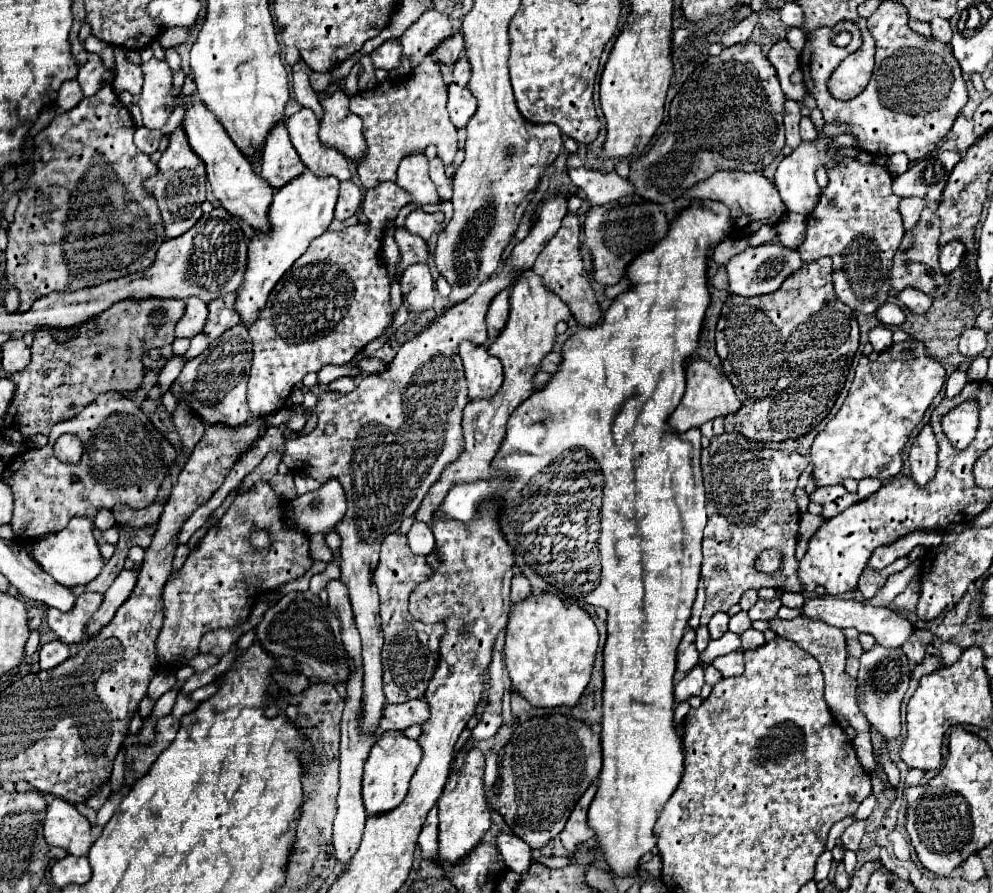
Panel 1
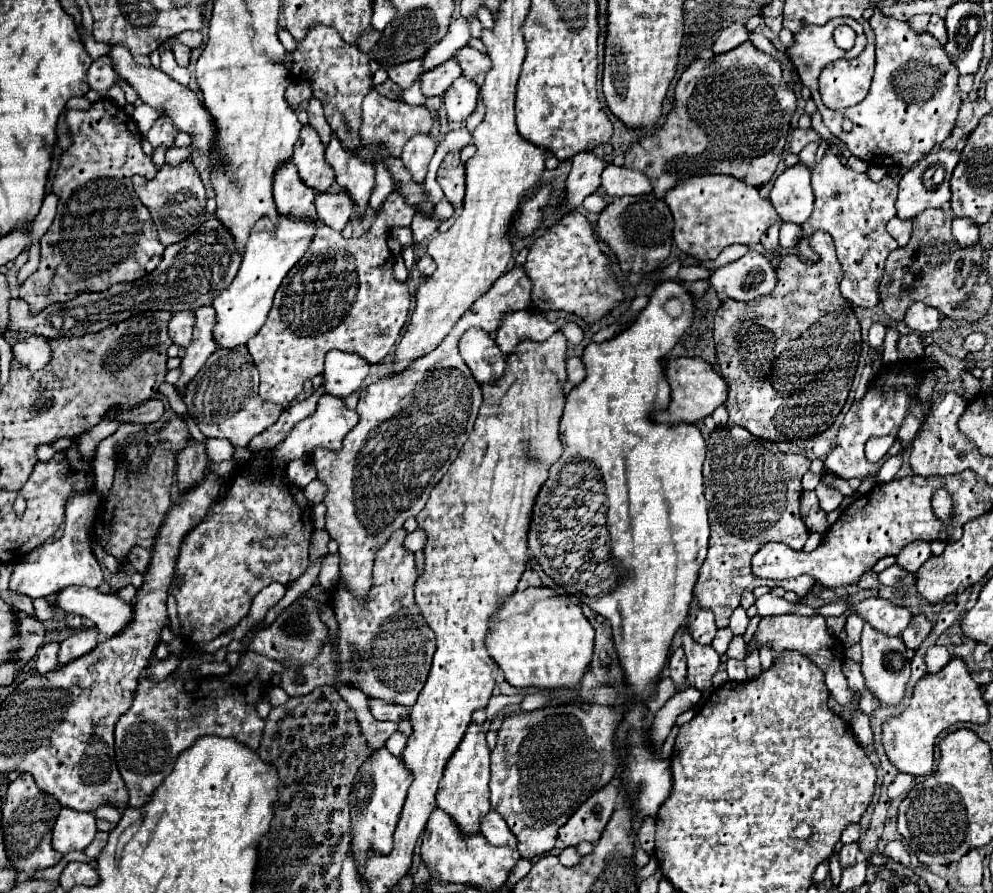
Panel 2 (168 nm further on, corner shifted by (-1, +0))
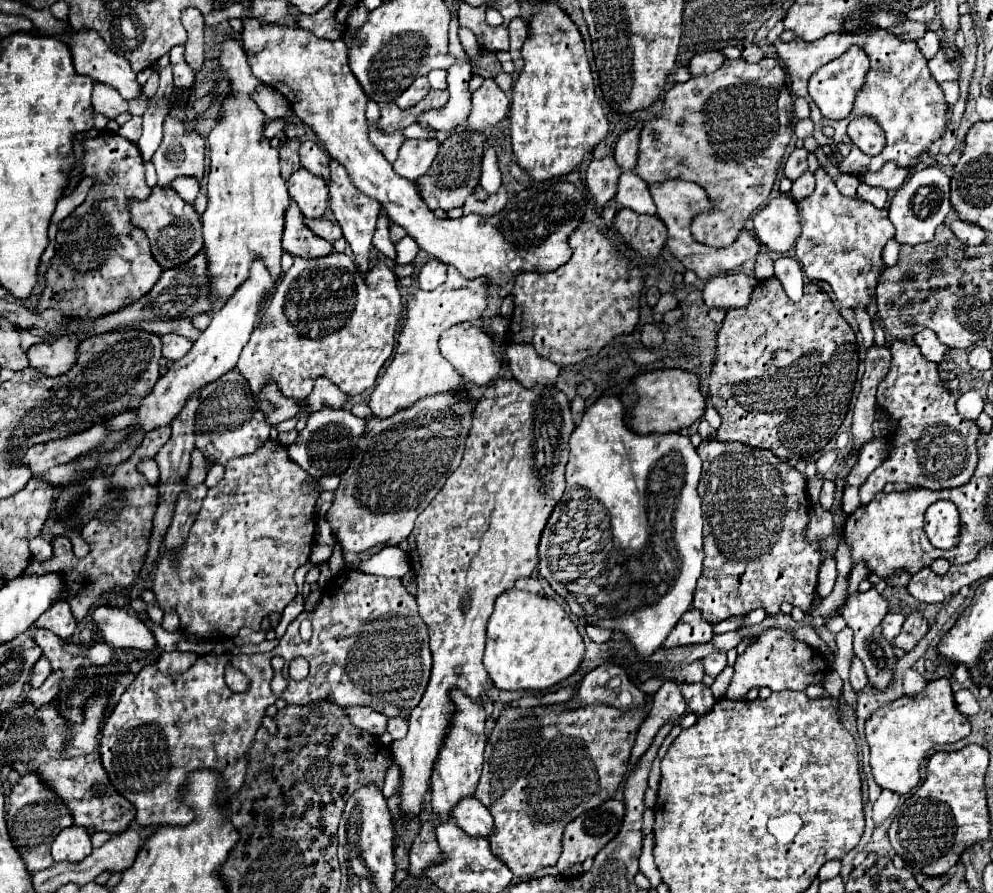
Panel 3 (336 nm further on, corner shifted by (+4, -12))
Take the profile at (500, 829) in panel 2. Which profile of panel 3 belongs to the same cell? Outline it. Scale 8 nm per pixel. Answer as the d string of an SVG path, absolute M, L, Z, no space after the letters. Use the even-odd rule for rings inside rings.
M466 797L464 801L460 801L460 805L452 809L452 819L472 837L488 839L492 835L492 815L474 797Z

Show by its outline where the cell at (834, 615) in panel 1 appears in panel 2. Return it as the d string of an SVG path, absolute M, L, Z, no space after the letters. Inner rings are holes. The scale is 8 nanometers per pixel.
M877 597L849 605L843 617L849 617L849 615L863 617L873 629L877 629L879 633L885 633L887 637L901 635L911 621L911 613L905 607L893 605L891 601L877 599Z

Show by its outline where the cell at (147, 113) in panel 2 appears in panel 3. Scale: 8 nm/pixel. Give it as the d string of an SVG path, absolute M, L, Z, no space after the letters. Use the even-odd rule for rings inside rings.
M172 65L164 67L160 71L160 87L158 93L150 99L148 111L144 115L144 127L142 127L142 137L138 141L140 153L144 161L150 161L152 155L156 153L156 149L160 147L162 141L162 123L168 115L168 95L174 91L174 83L172 83Z

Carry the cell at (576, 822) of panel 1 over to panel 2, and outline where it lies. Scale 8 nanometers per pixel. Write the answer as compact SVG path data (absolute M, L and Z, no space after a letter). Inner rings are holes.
M613 783L605 785L605 789L599 789L589 801L585 801L577 813L563 825L559 839L569 847L577 845L581 841L597 843L601 837L607 821L611 819L611 813L617 805L617 787Z

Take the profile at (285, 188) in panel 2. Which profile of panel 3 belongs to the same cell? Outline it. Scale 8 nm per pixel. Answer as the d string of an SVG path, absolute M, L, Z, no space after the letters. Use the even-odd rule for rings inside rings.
M292 201L286 211L286 229L282 247L286 253L292 253L292 257L326 257L328 253L334 253L332 243L316 237L304 223L304 215L300 213L298 205Z

